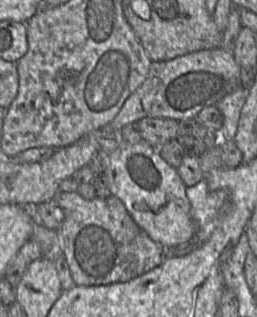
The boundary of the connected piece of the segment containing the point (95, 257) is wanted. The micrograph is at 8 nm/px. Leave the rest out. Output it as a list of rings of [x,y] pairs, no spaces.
[[[59,192],[53,200],[63,213],[63,221],[57,232],[76,285],[98,286],[127,282],[158,267],[165,259],[165,248],[153,241],[135,223],[119,198],[111,195],[108,198],[85,199],[77,192]]]

